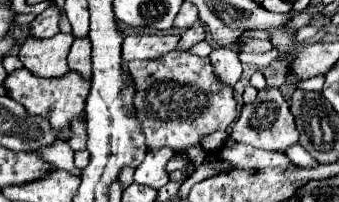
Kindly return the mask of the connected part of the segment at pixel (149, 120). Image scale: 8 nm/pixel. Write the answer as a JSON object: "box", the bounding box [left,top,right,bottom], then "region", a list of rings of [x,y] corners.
{"box":[128,52,238,154],"region":[[[170,52],[170,56],[162,56],[162,60],[128,62],[128,70],[136,82],[134,108],[138,124],[150,150],[168,146],[184,154],[188,148],[200,144],[204,136],[216,130],[226,132],[238,116],[234,88],[214,74],[214,66],[208,58]]]}

